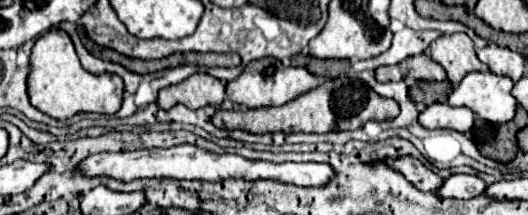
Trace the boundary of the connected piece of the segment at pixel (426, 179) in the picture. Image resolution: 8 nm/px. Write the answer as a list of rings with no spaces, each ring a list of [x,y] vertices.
[[[409,155],[395,157],[395,159],[387,157],[385,165],[391,167],[393,171],[401,173],[419,191],[433,191],[437,187],[437,183],[441,181],[439,175],[435,175],[429,167],[425,167],[421,161],[417,161],[415,157],[409,157]]]

